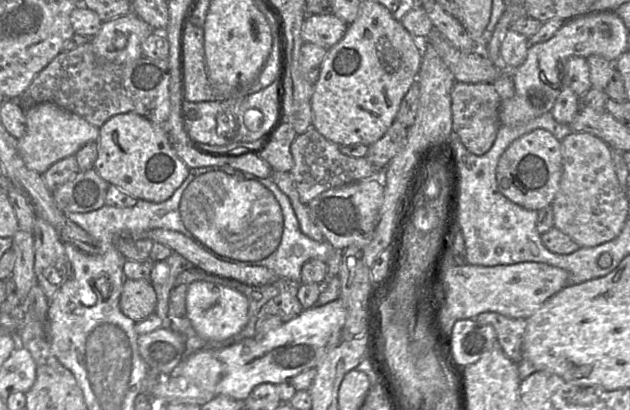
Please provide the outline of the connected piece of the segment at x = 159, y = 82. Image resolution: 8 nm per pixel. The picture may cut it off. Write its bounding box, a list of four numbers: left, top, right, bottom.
[16,41,170,128]

